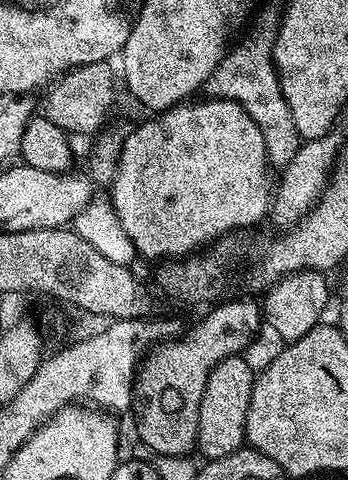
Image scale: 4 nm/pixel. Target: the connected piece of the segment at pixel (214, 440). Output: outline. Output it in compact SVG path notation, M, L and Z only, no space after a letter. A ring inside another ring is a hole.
M242 356L221 360L213 368L201 396L199 413L197 450L203 453L204 459L229 456L229 452L237 452L245 445L245 416L249 412L249 400L253 396L256 377L257 374L250 370Z

